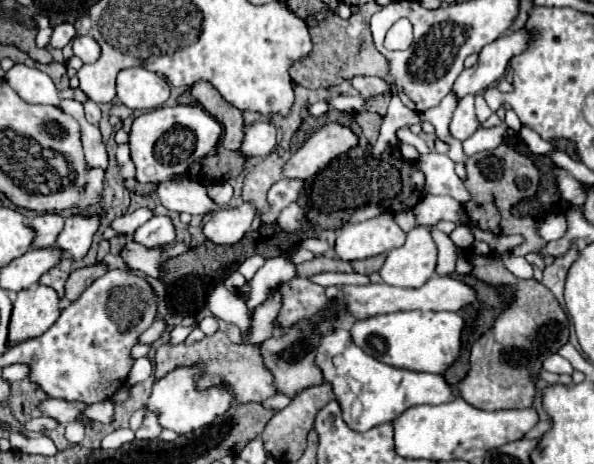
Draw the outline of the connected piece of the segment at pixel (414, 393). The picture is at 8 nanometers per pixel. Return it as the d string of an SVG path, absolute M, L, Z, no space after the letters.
M341 328L319 338L315 364L323 372L325 382L331 384L335 400L341 406L345 424L355 432L367 432L369 428L391 422L411 406L443 404L455 398L451 386L445 382L441 374L411 372L387 366L375 360L373 356L367 356L361 348L357 348L351 340L351 334Z

